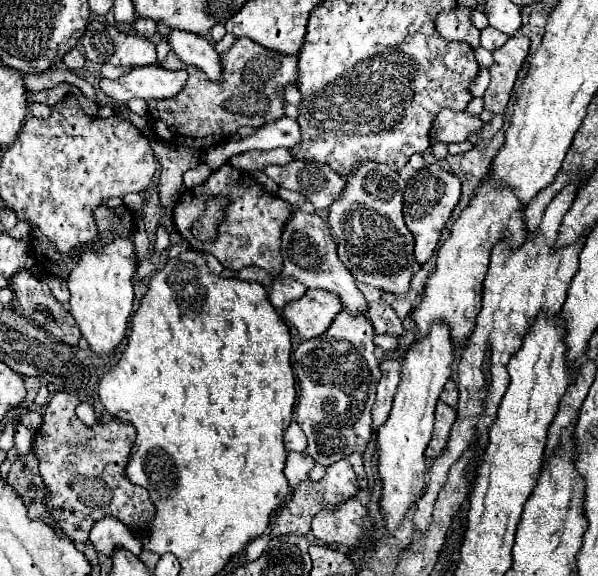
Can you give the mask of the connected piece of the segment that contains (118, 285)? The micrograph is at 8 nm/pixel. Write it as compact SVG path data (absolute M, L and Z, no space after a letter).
M114 239L110 245L98 251L82 253L78 265L68 277L70 289L70 313L76 319L82 337L96 355L112 353L126 337L128 319L132 313L132 275L136 271L134 243L130 239Z

